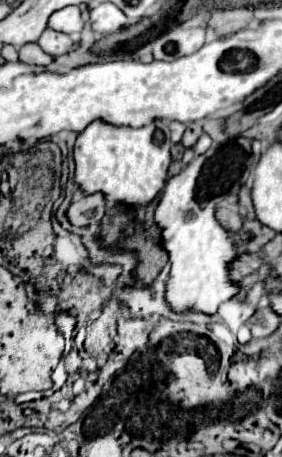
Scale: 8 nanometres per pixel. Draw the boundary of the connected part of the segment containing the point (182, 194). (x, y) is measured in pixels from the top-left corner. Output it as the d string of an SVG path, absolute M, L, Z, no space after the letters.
M235 138L213 142L213 146L185 166L167 182L167 188L155 208L153 222L161 230L161 246L169 254L169 278L165 284L165 302L173 312L201 312L211 314L219 304L237 294L237 286L229 280L229 264L243 252L249 234L235 236L225 230L215 218L215 204L211 198L233 192L247 180L249 154Z

